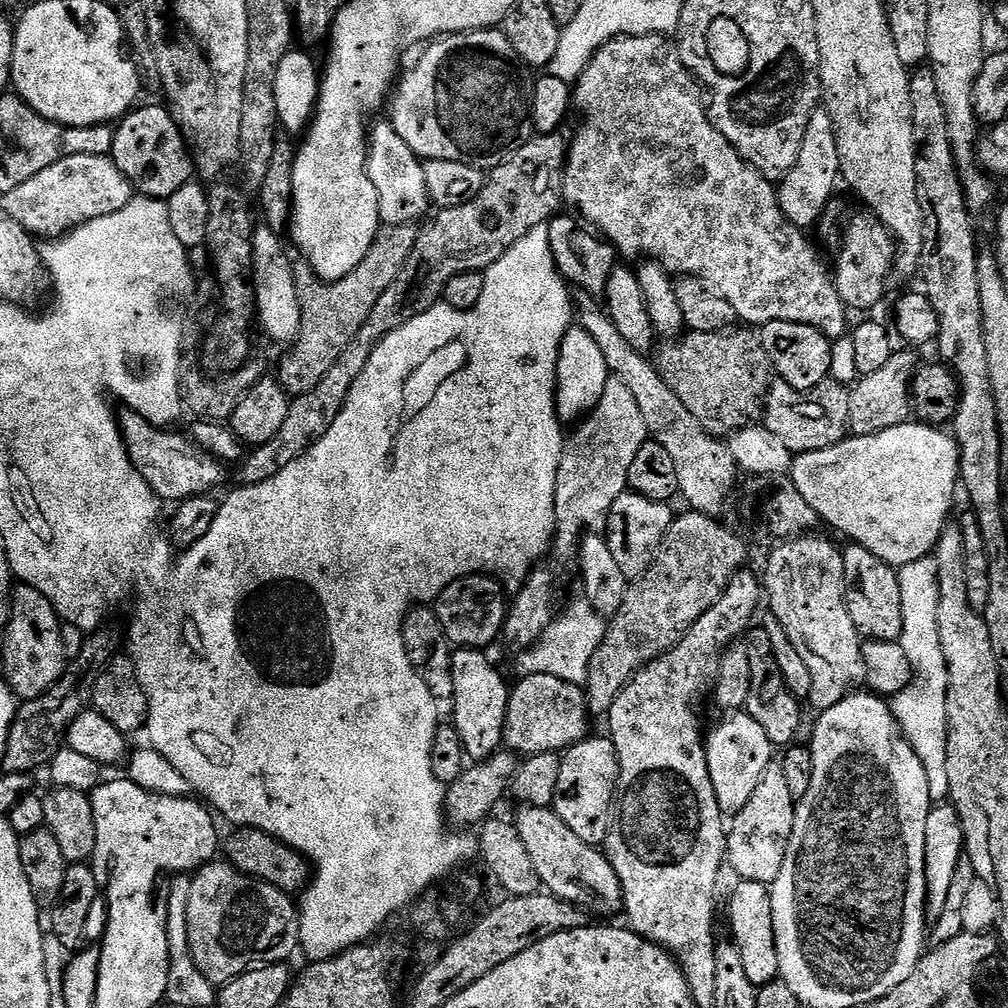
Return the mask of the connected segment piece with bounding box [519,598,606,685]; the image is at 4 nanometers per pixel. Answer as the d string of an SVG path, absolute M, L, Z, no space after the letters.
M577 598L562 612L540 633L539 640L531 648L519 653L520 664L525 673L554 674L554 678L583 685L588 679L590 658L594 658L594 650L598 650L598 646L604 641L606 622L583 598Z

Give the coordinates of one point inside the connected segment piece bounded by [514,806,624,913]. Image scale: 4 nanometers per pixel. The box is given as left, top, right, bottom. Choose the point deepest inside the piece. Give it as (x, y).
(580, 873)

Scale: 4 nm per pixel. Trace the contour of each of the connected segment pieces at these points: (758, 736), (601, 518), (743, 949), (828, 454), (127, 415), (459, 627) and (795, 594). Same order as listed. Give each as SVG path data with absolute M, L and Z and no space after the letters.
M741 710L723 718L725 720L706 736L708 769L721 813L735 814L742 810L742 806L746 806L746 802L750 802L754 786L758 786L762 774L773 763L774 745L770 738L766 738L766 730L762 730L762 726L758 726L758 722L754 722L754 718L750 718L747 711Z
M615 378L609 379L598 406L573 428L576 429L564 441L554 490L554 552L564 560L577 555L585 533L605 527L614 498L629 491L628 475L634 454L650 438L636 396L625 380Z
M740 880L728 896L728 924L732 927L730 939L742 958L742 971L754 985L761 986L780 975L778 946L774 938L774 910L769 885L762 882Z
M909 421L907 424L899 424L896 427L887 428L874 435L848 436L840 440L832 447L824 447L818 451L806 451L797 453L789 468L789 479L795 484L795 488L802 498L809 503L812 510L818 513L821 521L827 526L830 525L842 534L848 536L848 540L861 545L864 549L870 550L875 557L881 558L888 565L899 568L908 565L910 562L925 559L936 547L941 534L947 525L946 518L950 514L955 492L958 492L960 472L960 448L956 444L955 437L947 431L935 425L921 424L917 421Z
M124 410L124 413L121 411L118 423L134 470L146 478L146 486L154 490L160 501L179 502L192 496L202 496L211 493L211 488L223 482L225 465L215 460L209 452L202 451L187 435L179 436L176 432L168 432L172 430L161 430L142 418L142 414L131 410Z
M483 574L478 576L463 576L435 600L436 617L446 634L449 645L456 648L479 648L488 650L488 647L497 639L501 639L504 631L504 617L506 615L506 600L501 581Z
M805 534L795 538L789 538L783 542L777 543L776 549L768 556L768 565L764 568L764 576L762 572L762 588L766 593L766 604L769 604L771 615L775 616L777 622L782 626L782 630L786 634L788 641L794 646L794 650L798 650L798 658L802 658L802 662L806 664L806 670L810 672L810 692L808 694L807 703L813 704L816 710L823 710L834 706L838 702L842 702L853 691L855 680L861 679L864 667L862 666L862 658L860 657L860 645L862 637L857 632L854 622L850 622L850 610L846 610L846 602L844 601L844 557L841 549L835 548L828 540L816 536L820 534Z

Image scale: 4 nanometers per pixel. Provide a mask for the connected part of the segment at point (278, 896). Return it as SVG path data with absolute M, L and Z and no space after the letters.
M209 862L192 876L190 902L186 906L190 954L214 986L223 986L235 976L240 976L253 966L279 964L287 961L292 951L297 951L300 938L300 917L293 897L287 892L253 880L227 862Z

